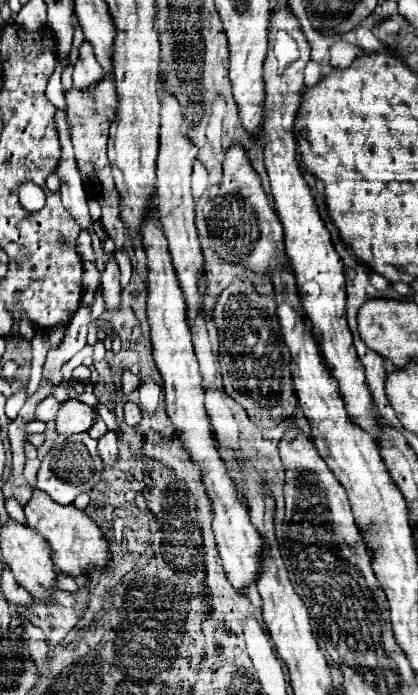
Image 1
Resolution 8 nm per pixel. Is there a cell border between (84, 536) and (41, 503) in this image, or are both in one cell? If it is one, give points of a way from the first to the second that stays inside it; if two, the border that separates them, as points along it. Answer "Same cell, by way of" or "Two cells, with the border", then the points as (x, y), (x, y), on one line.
Same cell, by way of (81, 526)

